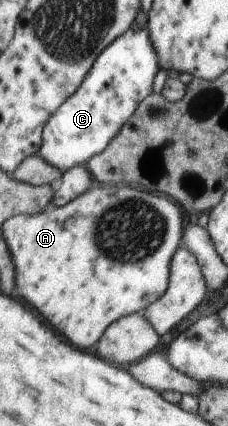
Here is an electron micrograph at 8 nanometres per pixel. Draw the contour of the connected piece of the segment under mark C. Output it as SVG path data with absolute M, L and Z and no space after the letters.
M147 25L131 28L119 36L119 40L99 56L95 72L87 76L87 84L54 113L55 120L47 124L47 132L42 134L43 152L38 156L47 160L47 164L57 166L62 173L73 166L86 166L89 160L106 151L111 138L133 116L137 106L153 93L153 78L161 64Z

